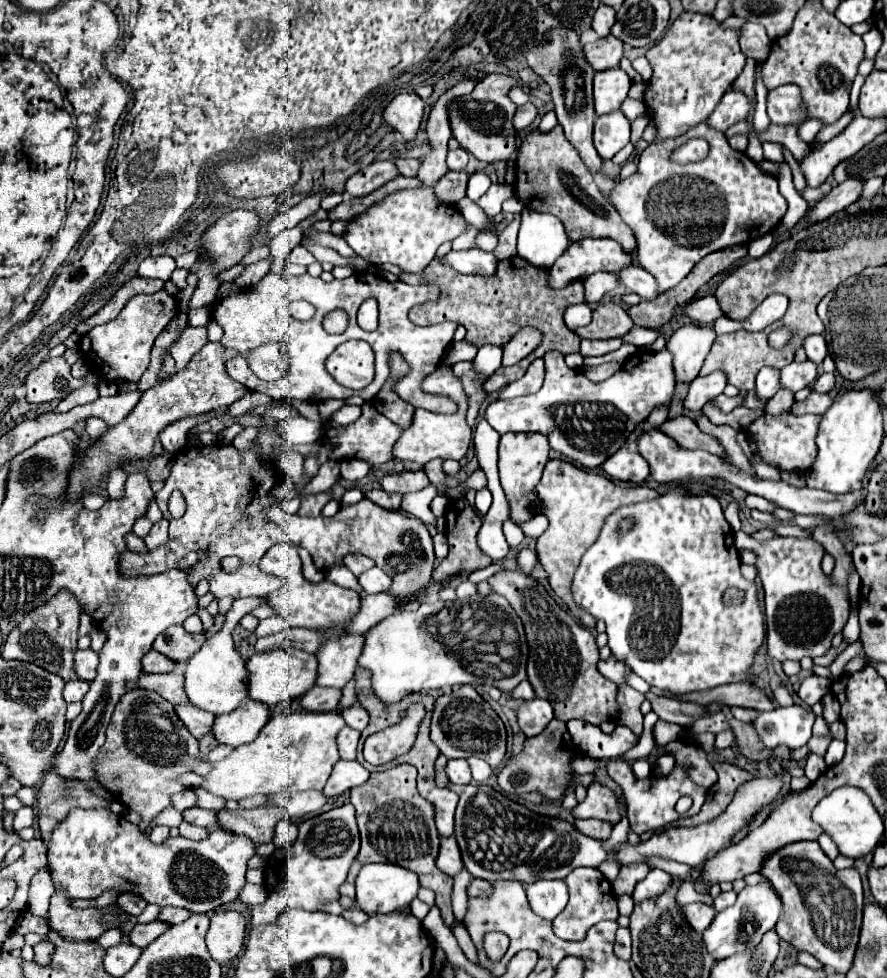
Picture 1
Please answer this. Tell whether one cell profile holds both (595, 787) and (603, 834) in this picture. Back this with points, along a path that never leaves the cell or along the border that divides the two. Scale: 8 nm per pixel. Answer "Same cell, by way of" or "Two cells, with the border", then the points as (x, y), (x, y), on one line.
Two cells, with the border (575, 820), (591, 818), (601, 819), (604, 821), (608, 821), (608, 823), (610, 823), (610, 825), (613, 826)

